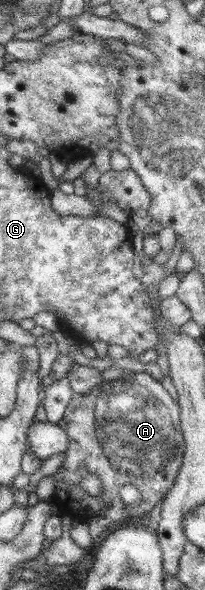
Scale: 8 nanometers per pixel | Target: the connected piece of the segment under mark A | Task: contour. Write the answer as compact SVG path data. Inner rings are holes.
M128 373L98 383L98 387L86 396L73 393L57 424L66 430L69 444L62 463L53 474L54 491L50 502L59 517L68 515L72 521L86 524L92 543L104 532L111 533L130 520L139 520L140 514L148 512L163 498L182 466L186 441L181 425L181 407L174 402L174 398L170 398L170 390L162 386L158 377L154 378L154 373ZM88 474L93 474L101 482L98 497L90 496L79 487L79 482Z

